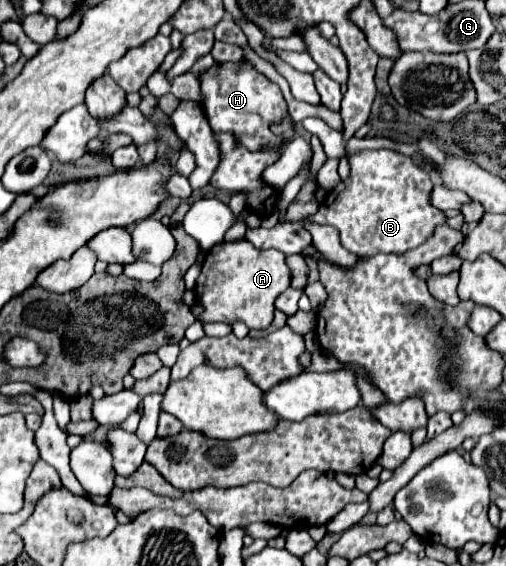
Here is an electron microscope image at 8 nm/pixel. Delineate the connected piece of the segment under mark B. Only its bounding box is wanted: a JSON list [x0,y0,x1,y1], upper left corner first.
[307,149,447,257]

